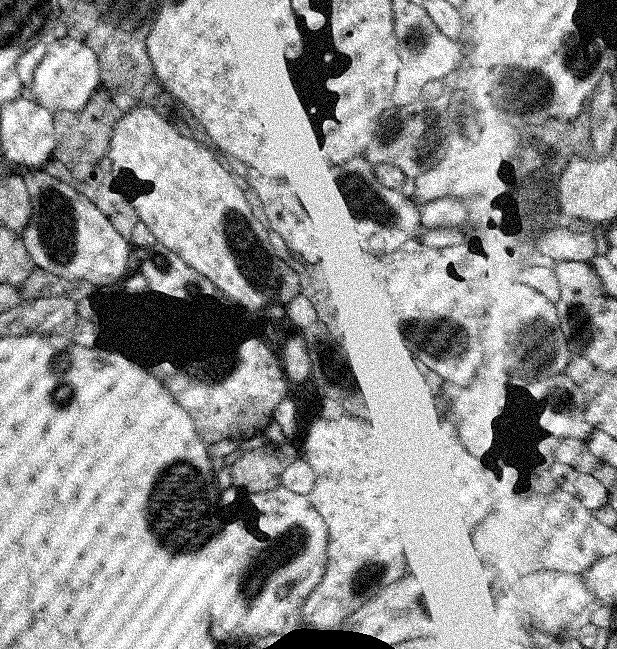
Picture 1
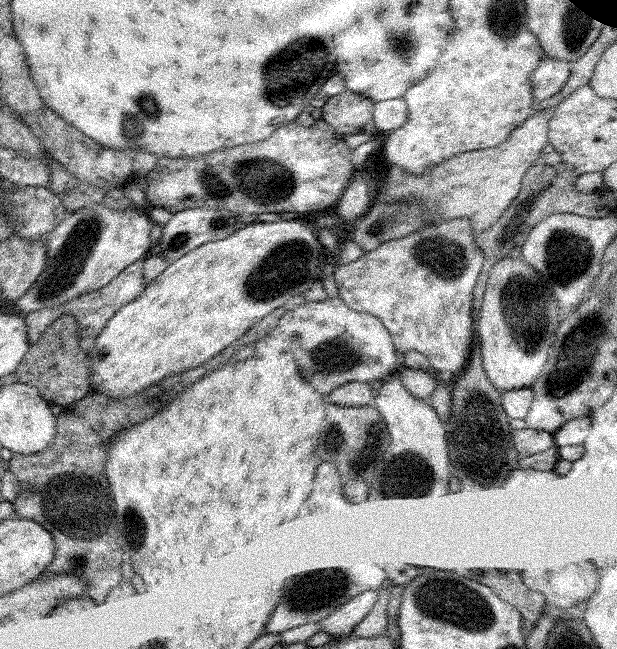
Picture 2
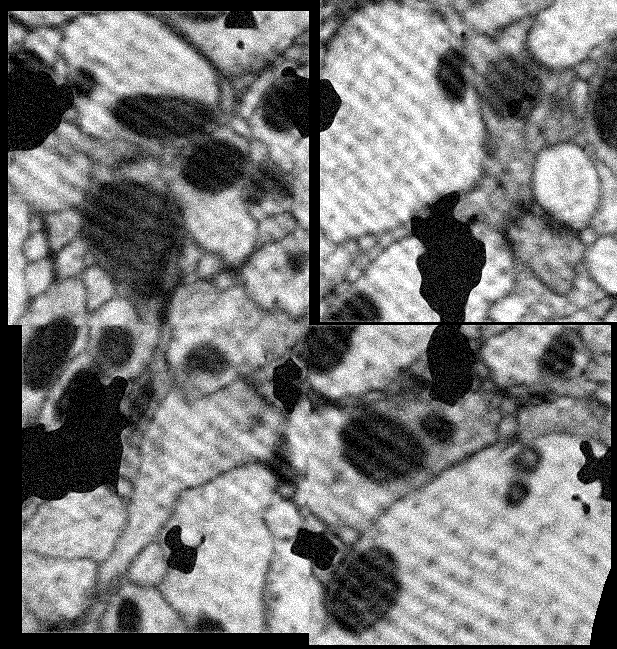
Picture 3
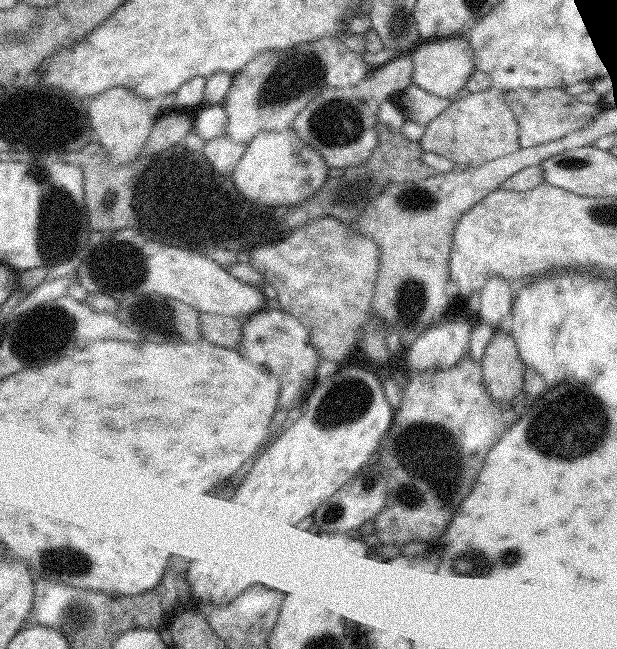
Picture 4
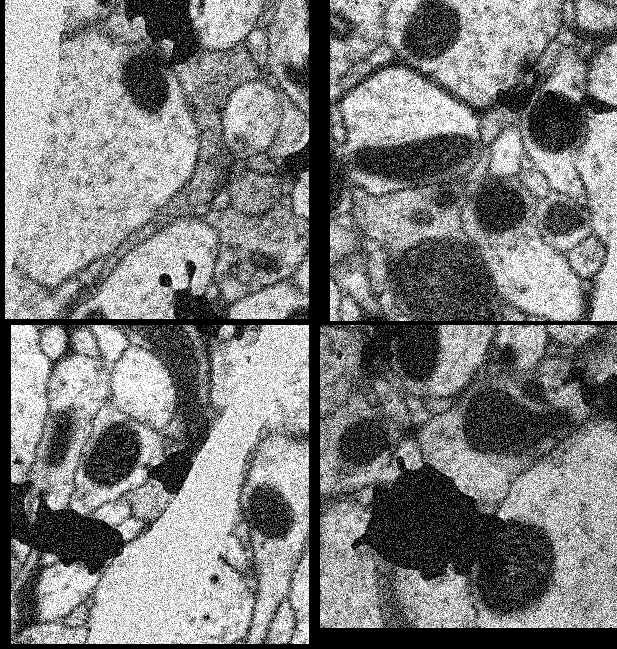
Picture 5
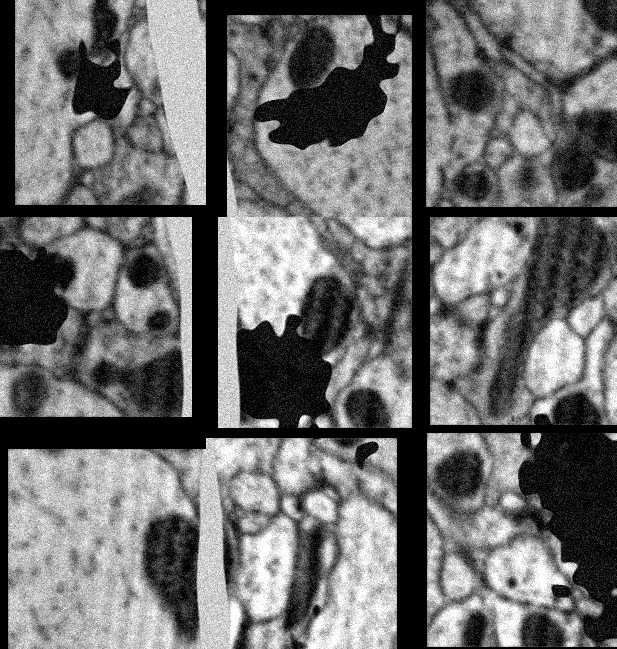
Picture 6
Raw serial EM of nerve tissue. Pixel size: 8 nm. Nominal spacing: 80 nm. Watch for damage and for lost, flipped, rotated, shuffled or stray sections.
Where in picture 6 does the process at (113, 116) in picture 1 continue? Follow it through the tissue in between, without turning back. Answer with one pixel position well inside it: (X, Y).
(143, 134)

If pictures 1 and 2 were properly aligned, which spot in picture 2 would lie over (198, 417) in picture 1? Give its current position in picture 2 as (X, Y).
(278, 140)

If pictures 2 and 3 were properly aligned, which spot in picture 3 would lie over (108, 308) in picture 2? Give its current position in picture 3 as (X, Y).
(522, 299)

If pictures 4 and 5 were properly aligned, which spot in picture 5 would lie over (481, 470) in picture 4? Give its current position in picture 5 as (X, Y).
(528, 463)

